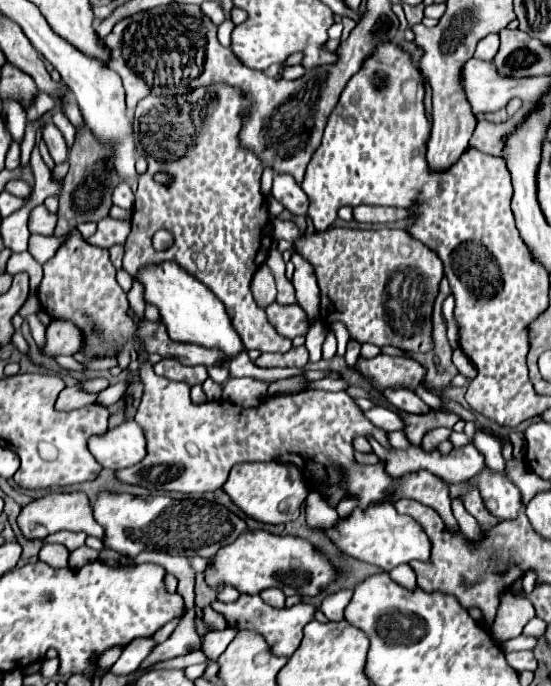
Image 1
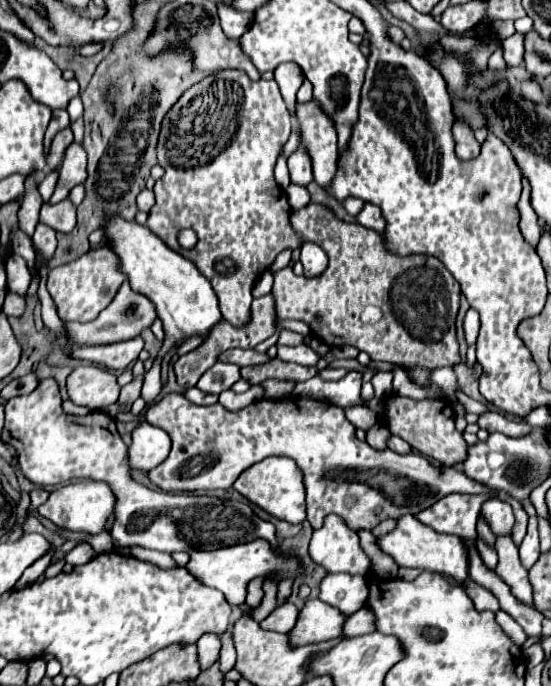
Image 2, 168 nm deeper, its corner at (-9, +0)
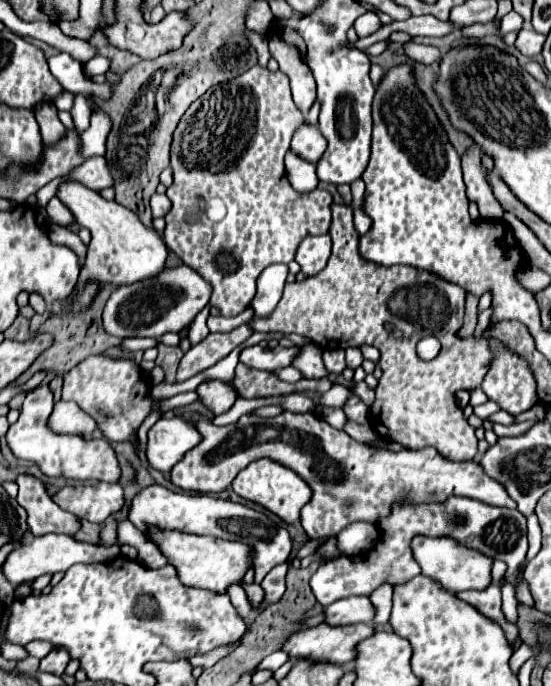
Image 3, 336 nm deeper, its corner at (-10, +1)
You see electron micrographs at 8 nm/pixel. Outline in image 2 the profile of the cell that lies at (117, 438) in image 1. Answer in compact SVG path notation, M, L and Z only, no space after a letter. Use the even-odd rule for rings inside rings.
M141 422L131 432L131 446L127 450L129 466L135 470L149 472L161 464L171 450L171 438L149 422Z

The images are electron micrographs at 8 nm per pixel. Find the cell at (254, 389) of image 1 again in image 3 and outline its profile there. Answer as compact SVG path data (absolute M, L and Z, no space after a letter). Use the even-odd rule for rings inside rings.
M210 379L210 381L200 383L196 393L198 393L198 399L204 403L204 407L208 411L212 411L214 415L226 413L234 405L234 401L236 401L234 387L222 383L218 379Z

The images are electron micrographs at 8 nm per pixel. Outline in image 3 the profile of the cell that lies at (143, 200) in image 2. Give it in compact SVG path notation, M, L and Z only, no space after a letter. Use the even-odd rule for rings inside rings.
M154 193L152 199L150 199L150 207L152 207L152 215L154 215L154 217L164 217L164 215L168 213L170 205L172 205L172 203L168 201L166 195L158 195L158 193Z

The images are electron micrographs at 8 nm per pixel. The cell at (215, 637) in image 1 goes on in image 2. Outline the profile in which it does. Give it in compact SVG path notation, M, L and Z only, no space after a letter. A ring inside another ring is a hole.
M285 602L281 606L277 606L265 620L263 620L263 628L265 630L275 630L275 632L289 632L295 626L297 620L297 606L293 602Z

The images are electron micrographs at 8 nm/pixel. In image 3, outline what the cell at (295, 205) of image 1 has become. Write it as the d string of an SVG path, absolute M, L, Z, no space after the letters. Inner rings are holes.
M302 123L300 129L296 129L296 133L294 133L294 137L292 137L290 149L292 149L296 155L304 157L306 161L316 163L316 161L322 157L324 149L326 149L326 141L324 141L324 135L320 133L318 125Z

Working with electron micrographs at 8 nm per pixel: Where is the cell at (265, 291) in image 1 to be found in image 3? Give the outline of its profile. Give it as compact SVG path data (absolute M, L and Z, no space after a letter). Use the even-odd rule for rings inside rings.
M240 325L232 329L230 333L208 333L198 345L192 345L184 353L178 373L176 373L176 381L190 379L196 373L202 373L208 367L216 365L220 359L224 359L234 347L238 347L250 335L252 335L252 329L248 325Z

